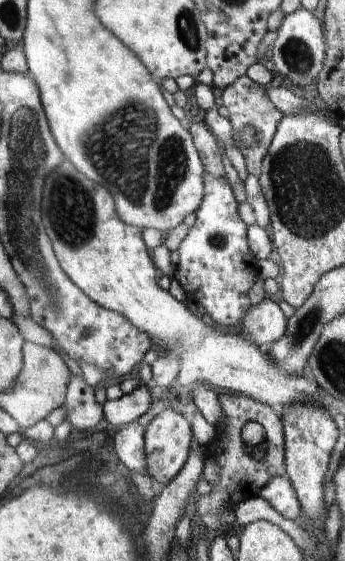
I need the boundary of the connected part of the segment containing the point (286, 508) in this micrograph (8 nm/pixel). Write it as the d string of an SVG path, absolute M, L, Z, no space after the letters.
M273 477L260 489L259 496L284 518L296 520L303 512L295 487L287 477Z

